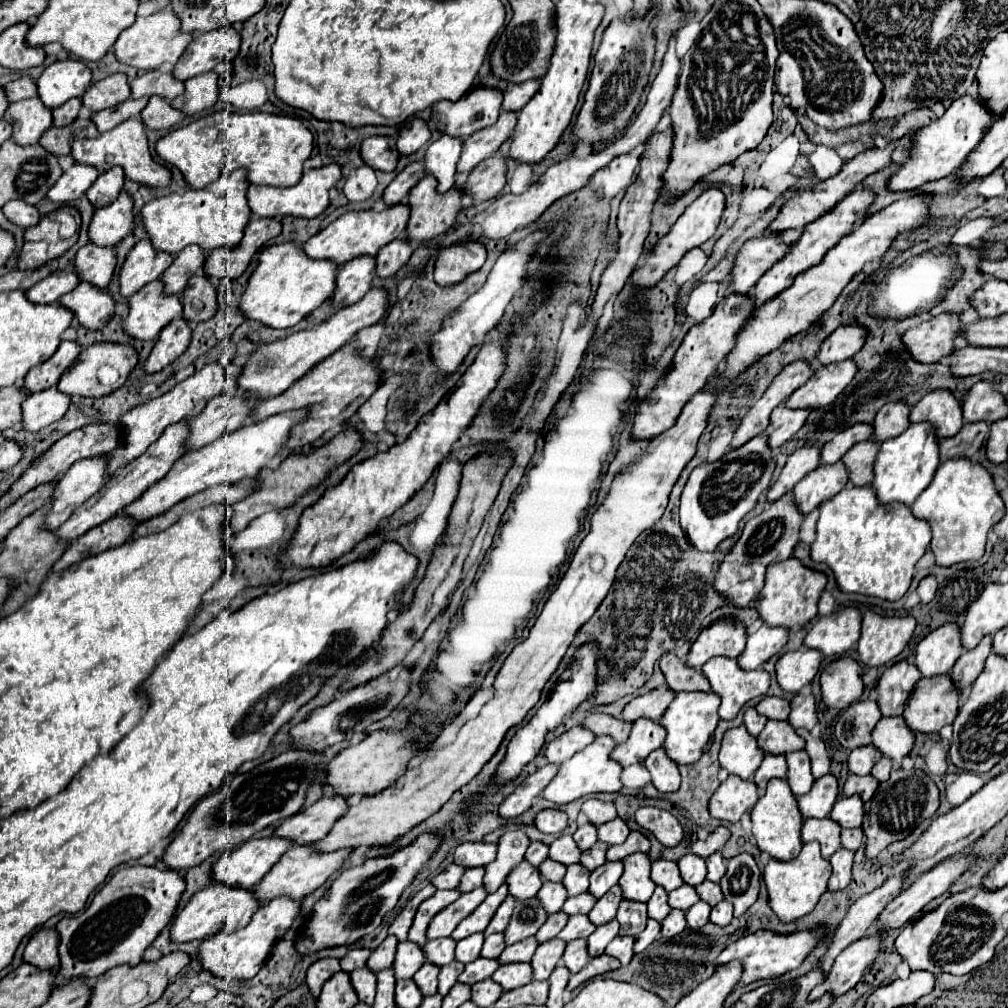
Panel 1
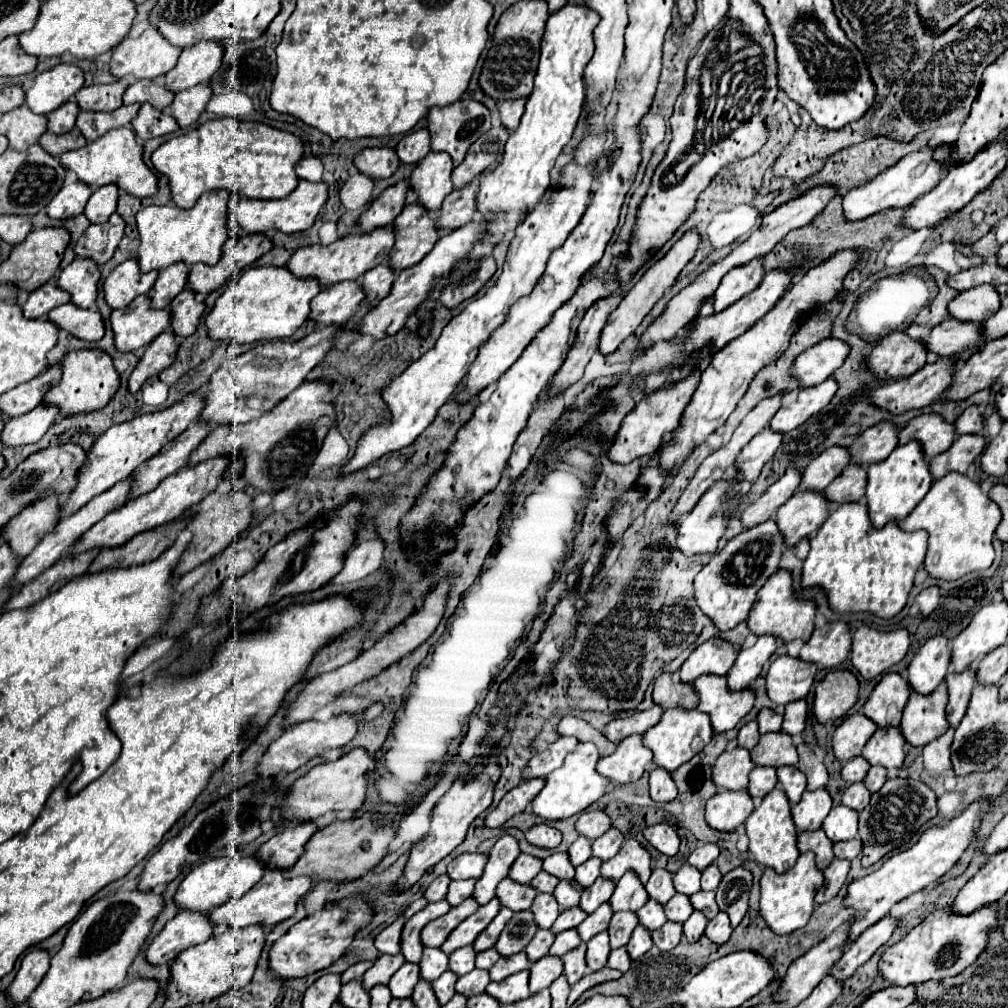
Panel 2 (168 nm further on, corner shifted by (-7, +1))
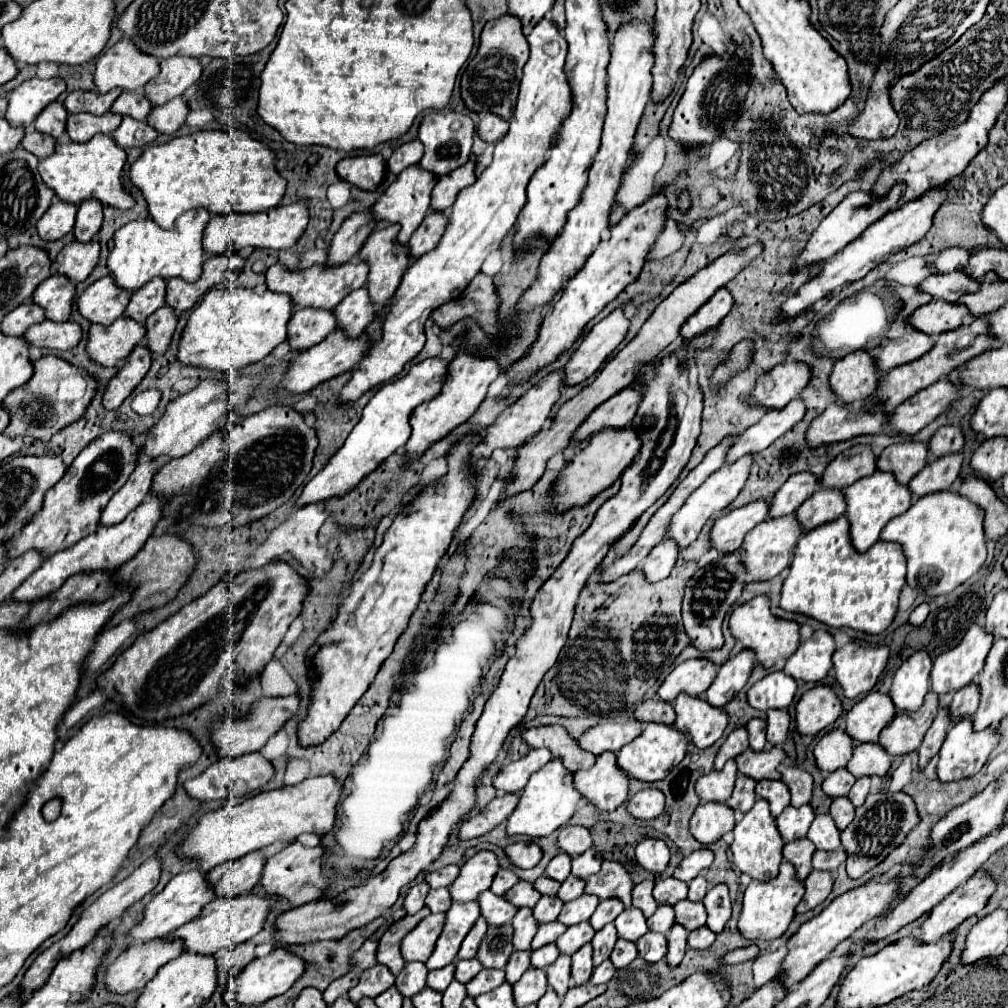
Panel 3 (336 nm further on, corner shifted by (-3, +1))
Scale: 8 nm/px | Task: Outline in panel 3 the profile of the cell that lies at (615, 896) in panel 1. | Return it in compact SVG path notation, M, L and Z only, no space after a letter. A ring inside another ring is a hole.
M584 921L584 923L578 923L578 925L566 929L566 933L562 933L562 937L556 939L556 947L560 949L562 955L572 955L584 943L590 943L592 937L594 937L594 929L590 927L588 921Z

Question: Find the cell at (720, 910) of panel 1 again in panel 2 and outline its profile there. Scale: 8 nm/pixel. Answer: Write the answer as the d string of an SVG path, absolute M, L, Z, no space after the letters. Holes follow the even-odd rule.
M720 911L706 927L704 935L714 941L714 943L726 943L728 937L732 935L732 927L730 927L730 921L728 921L728 913Z

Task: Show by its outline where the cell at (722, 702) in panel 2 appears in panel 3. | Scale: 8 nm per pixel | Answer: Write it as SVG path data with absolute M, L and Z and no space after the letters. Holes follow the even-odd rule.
M684 693L678 695L674 701L674 711L676 721L672 727L686 733L690 743L698 749L706 749L716 743L728 725L728 715L700 697L690 697Z

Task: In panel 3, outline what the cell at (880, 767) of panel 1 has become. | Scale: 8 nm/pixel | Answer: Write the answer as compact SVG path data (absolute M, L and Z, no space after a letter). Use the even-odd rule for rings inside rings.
M862 777L862 779L858 779L858 781L852 785L852 789L850 789L850 793L848 793L848 799L852 801L854 807L860 807L862 801L866 799L868 791L870 791L870 777Z

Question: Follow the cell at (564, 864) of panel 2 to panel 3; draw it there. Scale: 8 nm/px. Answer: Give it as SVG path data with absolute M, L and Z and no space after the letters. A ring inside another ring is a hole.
M538 877L536 881L534 881L534 889L540 893L540 895L548 895L548 897L552 897L552 895L556 895L556 891L560 889L560 883L558 881L552 881L552 879L548 879L548 877Z

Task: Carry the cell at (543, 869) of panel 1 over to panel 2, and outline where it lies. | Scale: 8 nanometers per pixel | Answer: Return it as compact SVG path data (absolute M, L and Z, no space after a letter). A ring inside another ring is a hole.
M544 869L530 881L530 885L540 891L540 893L552 893L552 889L556 889L560 881L556 881L556 877L552 877L550 873L544 873Z

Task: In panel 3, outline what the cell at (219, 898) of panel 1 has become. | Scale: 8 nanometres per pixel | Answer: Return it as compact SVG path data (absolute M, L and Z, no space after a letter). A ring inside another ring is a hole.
M154 939L144 945L132 945L120 957L106 967L104 987L108 993L126 995L140 991L156 975L156 971L168 961L182 955L180 941Z

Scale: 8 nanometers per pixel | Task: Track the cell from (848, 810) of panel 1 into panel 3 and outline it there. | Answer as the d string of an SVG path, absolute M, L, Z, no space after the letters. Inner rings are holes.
M816 815L806 837L814 843L814 847L818 851L832 851L832 849L842 847L840 845L840 831L836 829L830 815Z

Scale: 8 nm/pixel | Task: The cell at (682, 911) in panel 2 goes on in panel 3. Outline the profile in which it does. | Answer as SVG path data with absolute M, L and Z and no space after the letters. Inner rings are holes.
M660 905L656 913L648 919L648 929L656 933L668 933L672 925L674 925L674 909L670 905Z

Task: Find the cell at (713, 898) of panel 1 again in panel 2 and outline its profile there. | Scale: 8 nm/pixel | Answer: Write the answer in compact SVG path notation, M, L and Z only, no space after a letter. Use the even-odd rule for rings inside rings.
M698 891L696 895L690 897L694 909L702 911L708 919L714 919L718 915L718 905L716 905L716 893L714 891Z

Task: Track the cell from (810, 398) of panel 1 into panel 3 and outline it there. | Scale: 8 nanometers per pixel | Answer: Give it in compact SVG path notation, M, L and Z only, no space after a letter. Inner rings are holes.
M792 399L784 409L780 411L768 411L758 423L748 427L736 443L726 453L724 465L732 465L744 455L754 455L764 451L770 443L774 443L778 437L782 437L786 431L790 431L802 417L804 417L804 405L798 399Z

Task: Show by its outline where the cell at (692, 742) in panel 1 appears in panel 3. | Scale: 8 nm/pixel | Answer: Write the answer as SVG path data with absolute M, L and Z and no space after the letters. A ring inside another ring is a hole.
M646 723L642 735L636 737L632 743L624 745L620 753L616 753L616 765L622 769L630 779L638 779L644 783L654 783L664 779L674 765L678 765L688 749L688 739L684 733L672 729L672 725L662 723Z

